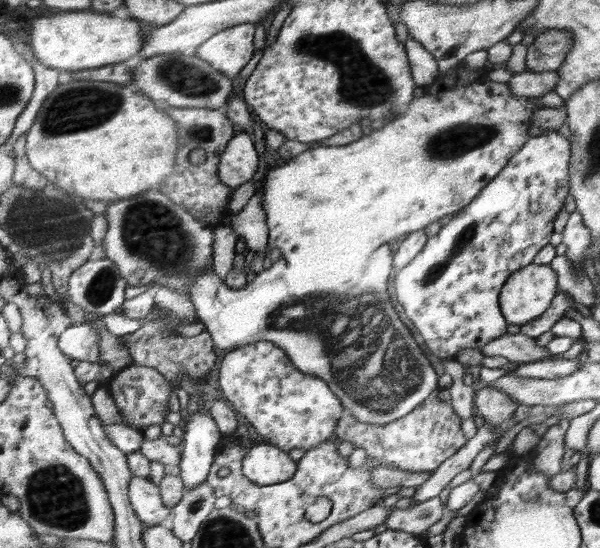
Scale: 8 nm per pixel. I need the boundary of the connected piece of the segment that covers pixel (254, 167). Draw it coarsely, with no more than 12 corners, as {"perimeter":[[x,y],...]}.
{"perimeter":[[234,135],[221,154],[219,182],[233,189],[259,176],[254,136]]}

